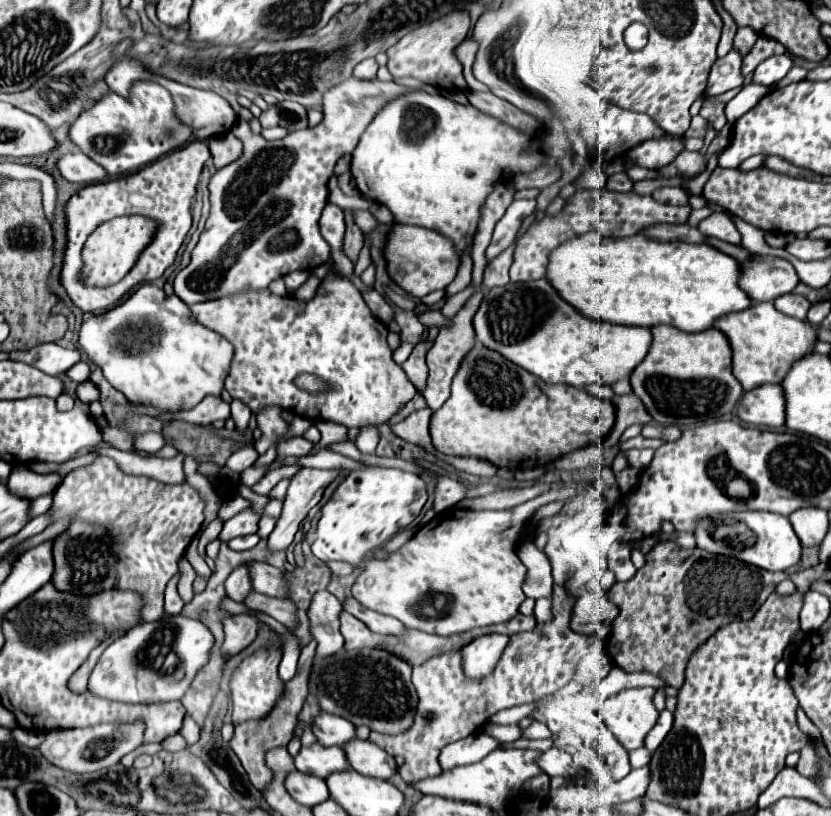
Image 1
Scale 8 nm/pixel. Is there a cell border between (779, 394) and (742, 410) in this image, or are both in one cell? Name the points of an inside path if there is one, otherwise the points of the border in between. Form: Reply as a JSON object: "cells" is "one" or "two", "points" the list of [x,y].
{"cells":"one","points":[[746,417]]}

